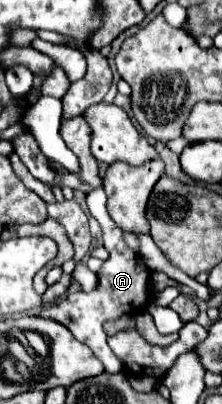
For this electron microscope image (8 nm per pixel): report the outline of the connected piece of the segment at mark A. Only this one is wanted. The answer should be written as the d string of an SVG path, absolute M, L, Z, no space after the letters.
M95 187L87 195L87 207L89 207L91 215L101 223L101 227L103 227L103 245L109 251L109 259L103 263L101 271L97 273L97 279L99 279L97 289L91 291L91 293L83 293L83 291L71 293L61 303L55 303L51 307L43 307L39 315L55 319L55 321L63 323L65 327L69 327L69 331L75 335L75 339L89 345L89 349L103 363L107 373L119 373L123 369L123 365L107 345L107 335L103 331L103 323L109 321L109 319L117 319L123 313L137 315L139 311L143 311L147 307L151 269L145 265L145 261L141 259L139 253L135 253L133 249L129 249L123 243L121 229L115 225L115 221L107 213L107 195L105 195L103 187Z

